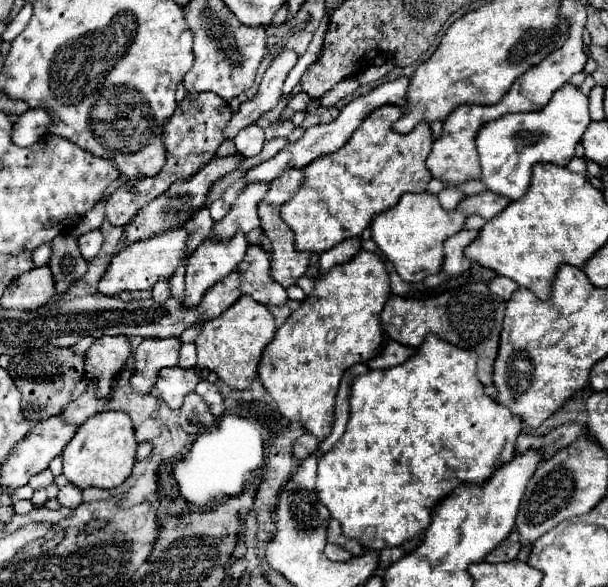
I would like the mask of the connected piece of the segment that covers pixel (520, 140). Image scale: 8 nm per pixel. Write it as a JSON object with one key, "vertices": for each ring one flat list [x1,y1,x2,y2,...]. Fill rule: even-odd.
{"vertices":[[566,84,554,92,552,100,542,110,506,114,500,120,488,122,476,138,482,164,482,182,488,190,500,196,512,200,522,198,530,188,532,168,536,164,566,166,574,158,574,148,590,122,588,96,574,84]]}

